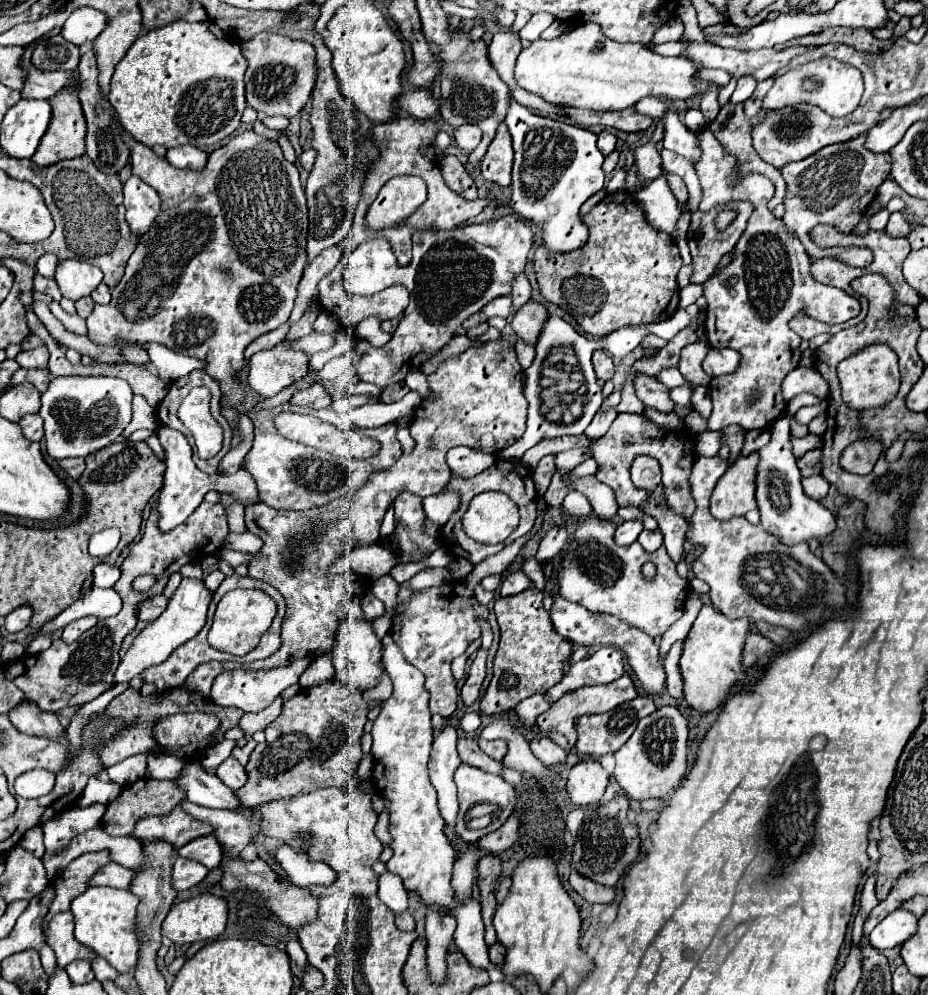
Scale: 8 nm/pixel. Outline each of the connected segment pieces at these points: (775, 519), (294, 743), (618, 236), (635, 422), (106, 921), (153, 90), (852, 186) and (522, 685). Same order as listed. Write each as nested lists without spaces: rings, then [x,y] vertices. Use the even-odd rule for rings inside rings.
[[[789,413],[781,415],[773,425],[773,439],[759,449],[759,465],[755,475],[755,499],[761,515],[761,525],[773,535],[781,537],[783,543],[793,545],[817,537],[823,541],[831,531],[835,531],[835,517],[819,501],[805,495],[801,487],[801,473],[795,463],[791,443],[789,443]]]
[[[327,681],[327,683],[317,685],[317,687],[307,687],[307,689],[299,691],[299,695],[295,695],[295,699],[285,701],[283,713],[265,729],[267,741],[257,745],[255,751],[251,753],[251,759],[247,763],[247,783],[237,791],[237,797],[241,799],[241,803],[243,805],[263,805],[263,803],[271,803],[271,801],[279,801],[279,799],[291,799],[291,797],[297,797],[303,793],[311,793],[311,791],[317,791],[319,787],[349,787],[355,781],[355,771],[357,771],[359,759],[363,755],[361,753],[361,735],[363,735],[363,727],[367,723],[367,711],[369,711],[367,705],[369,705],[369,701],[365,701],[361,693],[347,691],[347,687],[341,685],[339,681]]]
[[[627,191],[609,193],[585,215],[583,221],[589,227],[589,241],[585,247],[565,255],[545,255],[543,247],[537,247],[533,263],[543,299],[561,305],[561,309],[573,315],[585,333],[593,337],[607,337],[627,325],[647,325],[671,319],[679,301],[675,277],[681,269],[681,253],[675,241],[669,239],[667,233],[651,229],[641,205]]]
[[[621,413],[617,415],[617,419],[613,421],[611,429],[597,441],[591,441],[591,449],[593,449],[593,457],[599,463],[599,471],[597,471],[597,479],[603,481],[605,485],[609,485],[615,491],[615,499],[619,503],[619,507],[627,507],[627,505],[635,505],[639,507],[639,501],[647,499],[647,493],[637,489],[631,483],[629,477],[629,469],[631,463],[637,455],[651,455],[659,461],[661,471],[663,471],[663,485],[665,485],[665,495],[667,495],[667,503],[673,511],[681,513],[687,521],[695,511],[695,503],[691,497],[691,487],[689,487],[689,473],[691,473],[691,463],[693,457],[685,457],[683,449],[685,449],[685,441],[687,441],[687,433],[683,429],[679,431],[667,431],[655,423],[651,423],[649,419],[645,419],[643,415],[631,415],[631,413]]]
[[[89,887],[71,903],[71,913],[75,917],[75,939],[103,955],[119,973],[133,969],[139,957],[139,939],[135,925],[137,903],[139,899],[131,891],[113,887]]]
[[[175,21],[139,35],[139,39],[129,47],[127,55],[115,67],[109,101],[115,107],[121,125],[135,141],[147,147],[179,147],[191,143],[203,149],[223,141],[239,127],[245,109],[245,69],[247,59],[243,57],[239,43],[215,37],[207,23]]]
[[[859,135],[851,141],[839,143],[839,145],[829,145],[819,151],[823,155],[823,169],[821,161],[817,161],[817,155],[809,155],[807,159],[787,163],[781,173],[787,181],[787,197],[783,201],[785,205],[785,215],[781,217],[787,229],[799,237],[803,243],[807,255],[811,259],[823,259],[823,257],[833,257],[839,259],[841,263],[847,263],[851,267],[867,267],[873,259],[872,252],[867,247],[833,247],[819,249],[817,245],[811,243],[809,231],[819,225],[819,223],[831,223],[837,225],[843,233],[849,233],[857,227],[861,217],[865,215],[865,207],[875,199],[877,187],[881,181],[889,177],[891,171],[891,155],[875,155],[863,147],[865,135]]]
[[[543,565],[547,577],[547,589],[537,591],[535,587],[513,595],[513,597],[499,597],[495,601],[495,615],[501,629],[499,649],[493,661],[493,679],[481,699],[479,711],[483,715],[499,715],[511,711],[519,701],[531,697],[535,693],[545,693],[549,687],[557,685],[565,671],[565,661],[573,653],[573,643],[563,639],[553,629],[550,616],[543,607],[543,597],[551,595],[551,575],[553,567]]]

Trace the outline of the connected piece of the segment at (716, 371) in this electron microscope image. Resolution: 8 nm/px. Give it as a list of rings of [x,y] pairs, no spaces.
[[[711,349],[703,359],[703,369],[709,377],[735,371],[739,365],[739,353],[731,349]]]

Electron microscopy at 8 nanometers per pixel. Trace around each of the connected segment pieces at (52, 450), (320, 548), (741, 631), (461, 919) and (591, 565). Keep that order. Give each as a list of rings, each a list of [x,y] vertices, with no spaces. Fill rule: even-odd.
[[[55,377],[41,395],[39,415],[45,421],[45,447],[51,459],[87,457],[117,437],[131,421],[131,387],[117,377]]]
[[[501,337],[497,341],[487,341],[483,347],[469,347],[465,353],[445,359],[435,373],[427,375],[427,383],[431,397],[423,399],[415,409],[409,427],[411,437],[415,439],[413,451],[403,453],[393,467],[375,471],[369,483],[365,483],[359,491],[307,511],[283,511],[267,507],[265,503],[245,505],[247,531],[263,539],[259,559],[249,565],[249,575],[273,585],[285,597],[285,641],[277,653],[263,661],[245,665],[231,661],[203,663],[185,681],[187,689],[209,697],[211,681],[223,671],[275,669],[285,667],[295,659],[309,657],[311,649],[313,653],[329,651],[335,645],[339,621],[345,617],[363,617],[361,597],[365,595],[369,583],[365,575],[361,575],[359,583],[355,573],[327,573],[329,565],[341,559],[339,551],[347,547],[347,555],[351,555],[357,549],[355,543],[375,543],[375,539],[379,539],[381,521],[399,493],[409,491],[419,497],[441,493],[451,479],[451,471],[445,461],[445,455],[451,447],[465,445],[495,455],[523,435],[527,419],[527,401],[523,397],[523,367],[519,365],[515,349],[507,339]]]
[[[711,605],[701,607],[685,639],[685,649],[679,661],[685,701],[699,713],[713,711],[731,695],[731,691],[735,691],[737,685],[745,683],[741,653],[743,653],[747,631],[749,631],[747,619],[727,619],[723,613],[719,613]]]
[[[389,635],[383,637],[383,665],[393,681],[393,695],[381,701],[381,711],[373,721],[373,747],[375,757],[373,781],[379,795],[389,803],[389,833],[393,857],[387,861],[387,871],[401,877],[407,891],[417,893],[421,905],[437,905],[439,913],[453,913],[457,919],[453,943],[457,949],[479,969],[493,969],[487,953],[487,943],[483,939],[483,921],[477,899],[459,901],[451,887],[453,863],[457,859],[457,849],[443,833],[443,817],[439,815],[435,787],[429,781],[427,761],[433,743],[431,711],[427,707],[429,695],[423,687],[423,673],[411,667],[399,647]]]
[[[589,515],[579,521],[571,541],[567,541],[561,551],[561,569],[557,575],[559,595],[567,601],[581,603],[589,611],[617,615],[651,637],[663,635],[683,615],[687,581],[675,573],[675,565],[669,561],[665,547],[657,549],[653,555],[645,553],[639,543],[619,547],[613,539],[615,527],[617,523],[603,521],[597,515]],[[647,561],[657,565],[657,575],[653,581],[641,575],[641,567]]]

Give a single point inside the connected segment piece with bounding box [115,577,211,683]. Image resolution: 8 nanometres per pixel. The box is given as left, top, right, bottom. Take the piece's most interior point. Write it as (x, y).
(186, 614)

